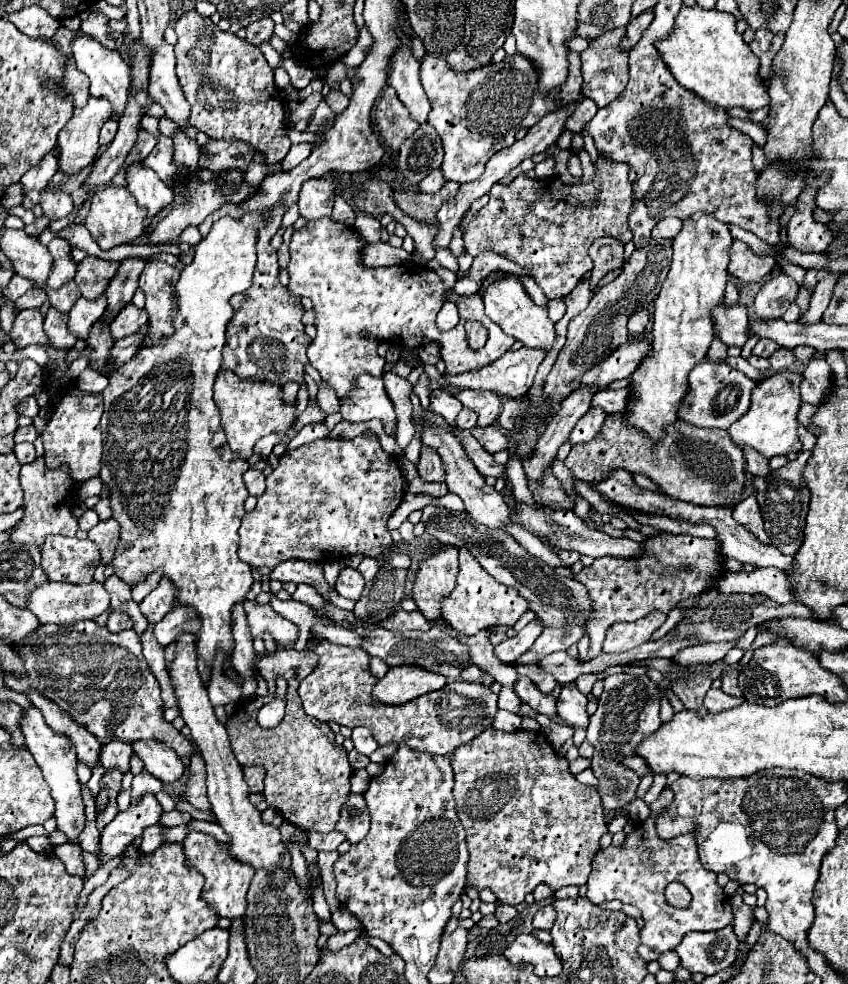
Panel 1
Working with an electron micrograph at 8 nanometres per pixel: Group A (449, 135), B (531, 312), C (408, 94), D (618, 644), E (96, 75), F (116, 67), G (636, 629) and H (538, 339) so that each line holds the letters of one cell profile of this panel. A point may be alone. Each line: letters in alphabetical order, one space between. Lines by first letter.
A
B H
C
D G
E F

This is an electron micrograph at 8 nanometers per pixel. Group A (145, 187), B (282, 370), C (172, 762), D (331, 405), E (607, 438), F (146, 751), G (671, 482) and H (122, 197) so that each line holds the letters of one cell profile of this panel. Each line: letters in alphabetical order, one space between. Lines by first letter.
A
B
C F
D
E G
H

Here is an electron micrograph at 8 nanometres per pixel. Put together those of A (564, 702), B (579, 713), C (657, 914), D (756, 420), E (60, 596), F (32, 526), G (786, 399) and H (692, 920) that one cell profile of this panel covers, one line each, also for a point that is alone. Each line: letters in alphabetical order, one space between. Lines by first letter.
A B
C H
D G
E
F

